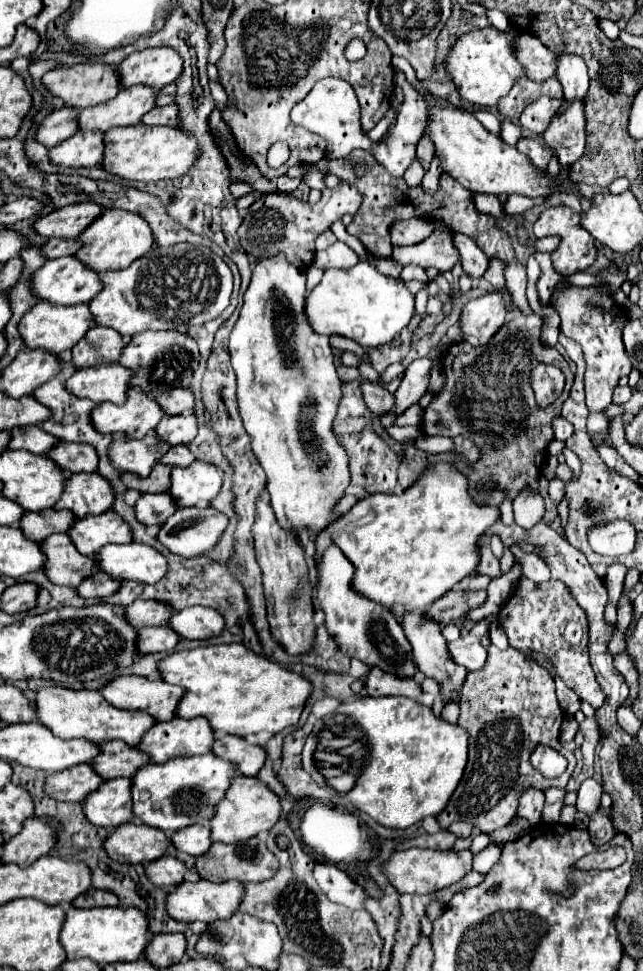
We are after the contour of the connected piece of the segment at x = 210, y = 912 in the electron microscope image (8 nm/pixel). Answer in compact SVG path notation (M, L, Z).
M199 879L197 883L185 881L173 893L169 893L167 911L177 921L213 923L217 919L229 919L239 909L243 895L245 895L245 887L239 881L225 881L225 883L211 883L207 879Z

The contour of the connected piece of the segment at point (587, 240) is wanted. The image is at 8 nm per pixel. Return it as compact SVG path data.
M569 207L547 209L533 225L535 237L559 235L561 245L551 253L551 261L557 273L573 275L595 263L597 249L591 235L581 225L581 217Z

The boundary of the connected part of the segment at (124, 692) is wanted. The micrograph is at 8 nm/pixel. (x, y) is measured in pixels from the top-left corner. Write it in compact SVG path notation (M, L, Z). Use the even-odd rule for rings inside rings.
M123 675L123 679L113 679L109 685L105 685L101 695L115 707L139 709L139 711L147 711L155 721L171 721L171 717L175 717L177 713L179 701L185 695L185 689L165 683L161 677L147 679L147 677L137 677L137 675Z

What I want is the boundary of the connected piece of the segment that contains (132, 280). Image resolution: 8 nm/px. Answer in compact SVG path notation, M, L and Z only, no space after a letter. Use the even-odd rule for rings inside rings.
M177 243L171 247L153 247L149 253L133 261L129 267L119 271L105 271L103 275L103 291L91 299L89 307L95 315L97 325L113 327L123 337L133 337L141 331L153 329L153 331L187 331L193 325L203 325L207 321L217 319L225 307L229 305L229 297L233 291L233 275L227 263L215 255L209 247L199 243Z

